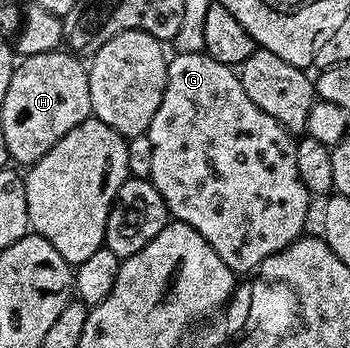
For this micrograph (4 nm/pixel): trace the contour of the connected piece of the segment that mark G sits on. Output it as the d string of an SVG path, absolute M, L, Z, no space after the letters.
M200 51L174 54L169 59L163 101L155 109L147 134L154 150L149 179L159 189L170 216L198 231L234 273L256 272L264 259L301 238L309 219L311 196L295 165L294 136L247 97L234 68Z

